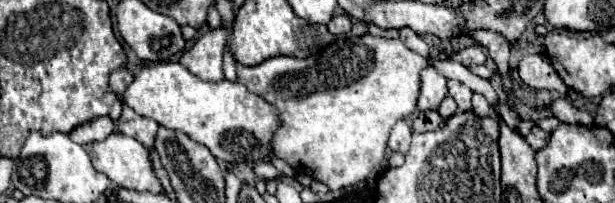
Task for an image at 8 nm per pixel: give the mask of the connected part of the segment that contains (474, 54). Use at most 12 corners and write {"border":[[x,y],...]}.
{"border":[[478,44],[460,52],[452,52],[448,58],[466,66],[478,66],[486,62]]}

